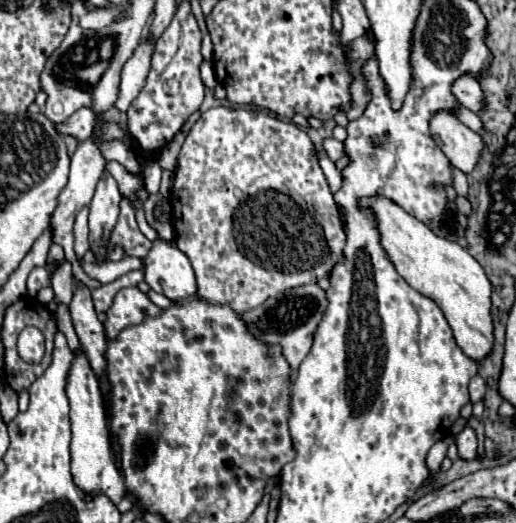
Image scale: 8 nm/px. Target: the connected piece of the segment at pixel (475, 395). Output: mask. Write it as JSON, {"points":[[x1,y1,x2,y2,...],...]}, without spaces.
{"points":[[478,374,474,376,468,386,470,401,474,404,483,399,486,392,486,383]]}

